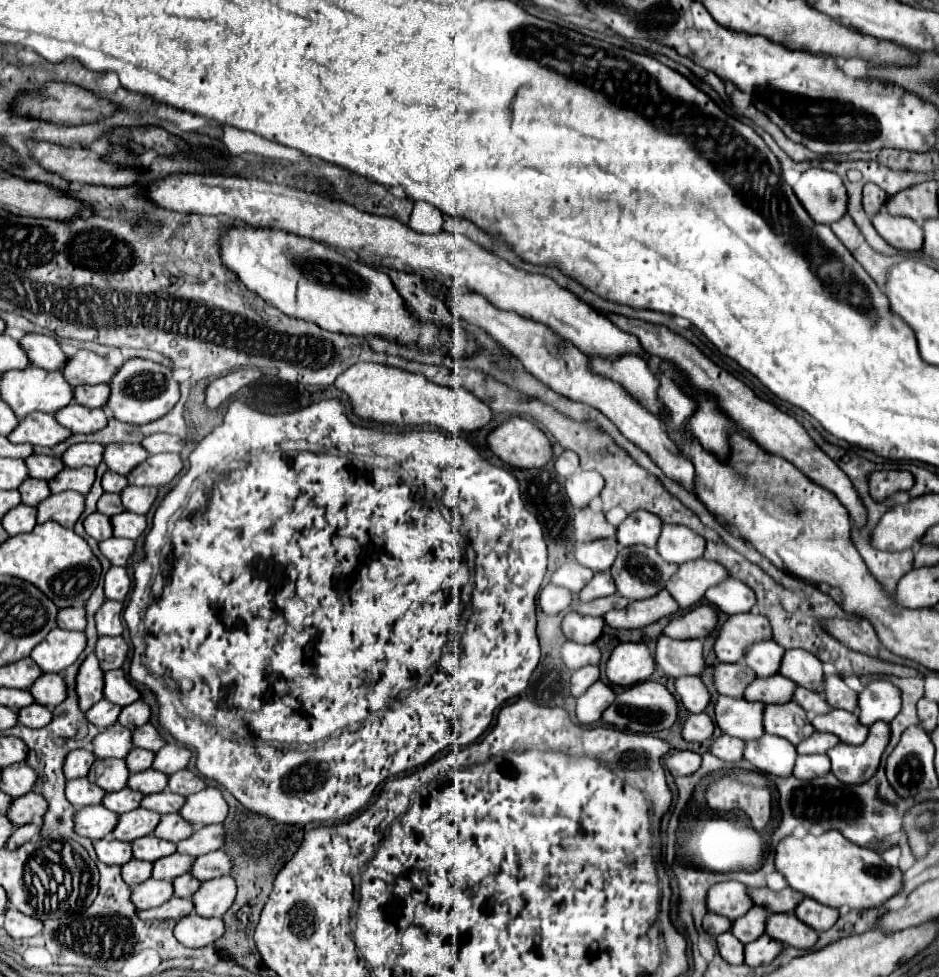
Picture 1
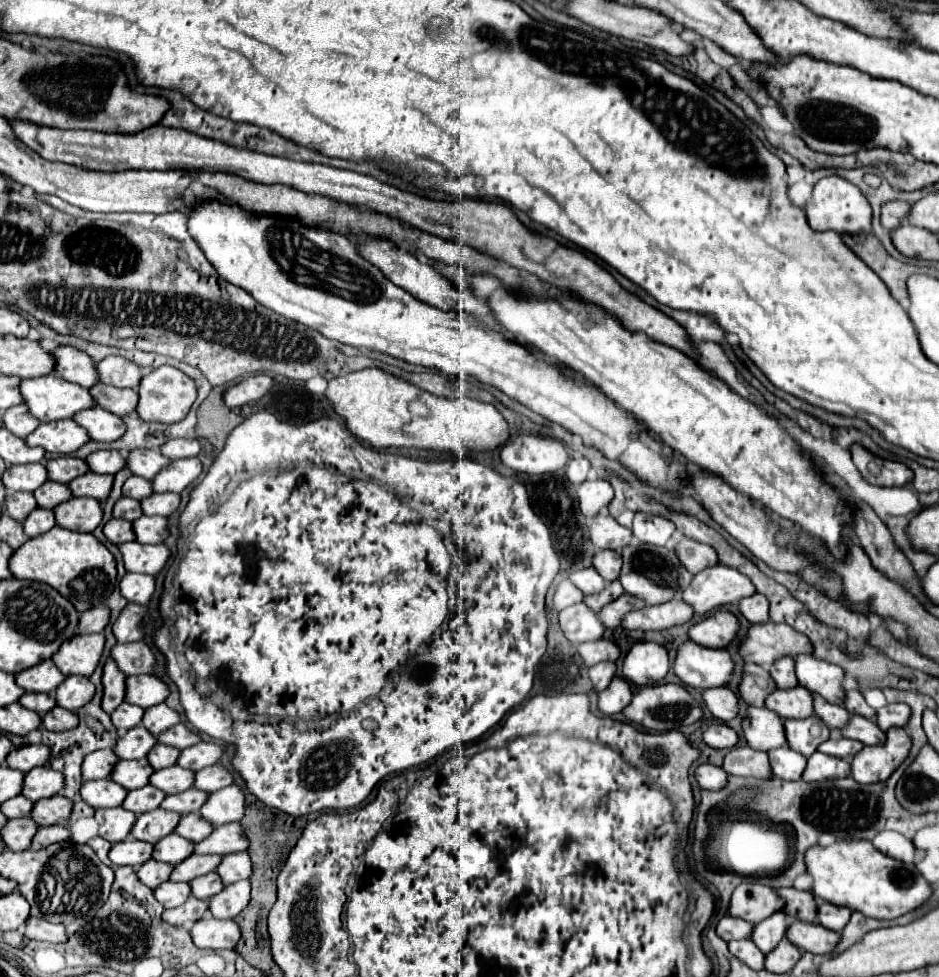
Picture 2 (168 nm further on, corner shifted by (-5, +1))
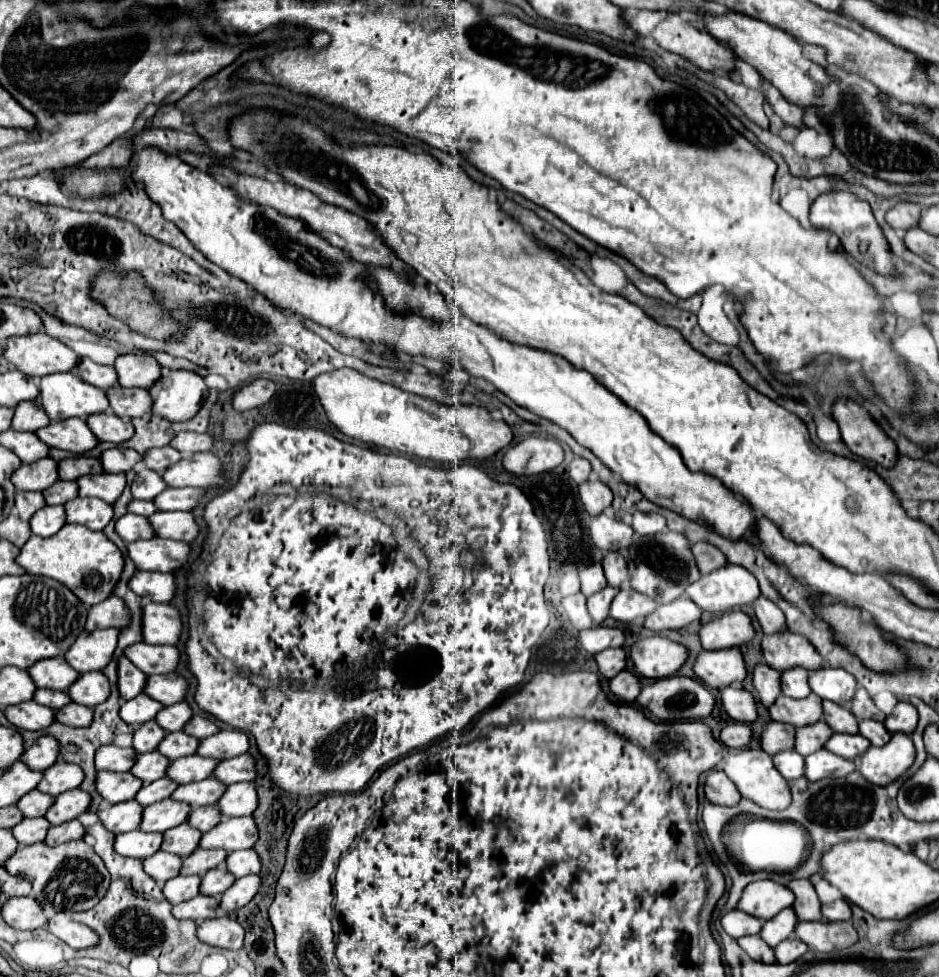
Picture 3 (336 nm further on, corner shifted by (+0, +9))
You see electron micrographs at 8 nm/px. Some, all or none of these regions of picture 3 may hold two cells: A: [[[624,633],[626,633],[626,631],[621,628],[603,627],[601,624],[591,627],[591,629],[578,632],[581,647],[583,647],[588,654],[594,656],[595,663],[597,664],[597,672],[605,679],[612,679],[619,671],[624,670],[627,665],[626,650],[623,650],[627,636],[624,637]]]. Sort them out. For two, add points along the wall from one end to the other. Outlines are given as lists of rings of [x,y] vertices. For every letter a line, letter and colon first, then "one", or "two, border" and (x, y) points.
A: two, border (622, 648), (609, 647), (594, 656)

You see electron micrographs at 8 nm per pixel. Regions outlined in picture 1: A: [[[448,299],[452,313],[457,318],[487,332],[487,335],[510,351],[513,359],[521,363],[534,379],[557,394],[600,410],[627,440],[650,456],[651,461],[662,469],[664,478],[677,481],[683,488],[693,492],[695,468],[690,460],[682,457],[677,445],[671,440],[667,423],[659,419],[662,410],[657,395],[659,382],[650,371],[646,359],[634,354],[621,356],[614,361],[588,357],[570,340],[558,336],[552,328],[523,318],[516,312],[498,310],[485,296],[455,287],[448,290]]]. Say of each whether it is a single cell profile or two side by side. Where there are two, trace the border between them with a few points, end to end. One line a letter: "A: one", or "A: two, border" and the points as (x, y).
A: two, border (589, 357), (589, 366), (594, 371), (617, 381), (658, 417)

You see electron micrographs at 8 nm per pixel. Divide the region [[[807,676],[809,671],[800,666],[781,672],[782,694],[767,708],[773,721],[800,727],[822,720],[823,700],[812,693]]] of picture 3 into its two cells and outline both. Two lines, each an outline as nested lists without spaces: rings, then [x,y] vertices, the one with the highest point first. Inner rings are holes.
[[[795,666],[781,672],[781,691],[786,697],[803,698],[812,693],[807,684],[809,671],[805,667]]]
[[[814,693],[803,698],[786,697],[781,694],[767,710],[773,721],[800,727],[822,720],[822,701],[822,698]]]

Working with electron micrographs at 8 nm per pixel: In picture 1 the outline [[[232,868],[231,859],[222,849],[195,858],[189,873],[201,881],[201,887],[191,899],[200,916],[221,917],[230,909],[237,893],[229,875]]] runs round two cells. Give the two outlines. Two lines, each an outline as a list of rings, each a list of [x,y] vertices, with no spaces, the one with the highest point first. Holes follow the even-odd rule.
[[[219,849],[195,858],[189,873],[198,880],[205,881],[229,875],[232,868],[231,859],[222,849]]]
[[[230,875],[201,881],[201,887],[194,892],[194,911],[203,917],[221,917],[232,906],[237,886]]]

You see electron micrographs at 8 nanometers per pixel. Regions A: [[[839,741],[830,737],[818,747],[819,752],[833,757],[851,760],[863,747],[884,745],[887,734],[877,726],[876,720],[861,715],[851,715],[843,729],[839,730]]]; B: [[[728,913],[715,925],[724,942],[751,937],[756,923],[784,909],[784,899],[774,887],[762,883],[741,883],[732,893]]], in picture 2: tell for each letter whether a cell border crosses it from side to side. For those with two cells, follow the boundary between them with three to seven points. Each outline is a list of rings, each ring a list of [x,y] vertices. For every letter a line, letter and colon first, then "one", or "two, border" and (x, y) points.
A: two, border (839, 736), (859, 740), (865, 746)
B: two, border (727, 914), (747, 920), (753, 926)

